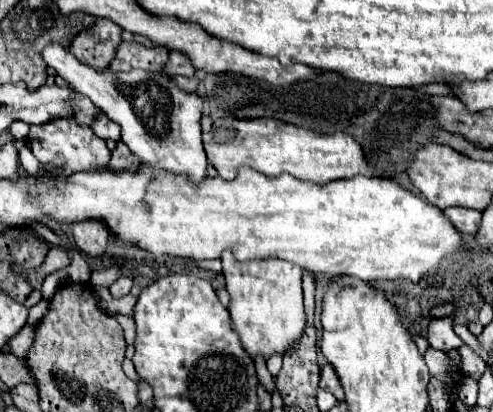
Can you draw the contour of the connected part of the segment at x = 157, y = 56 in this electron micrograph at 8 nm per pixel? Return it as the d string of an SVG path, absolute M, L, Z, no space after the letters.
M123 40L121 46L117 46L117 54L109 64L109 70L113 72L129 72L133 68L141 68L141 70L153 70L153 72L161 72L167 64L169 58L169 50L165 50L163 46L155 46L155 48L147 48L141 46L133 40Z

